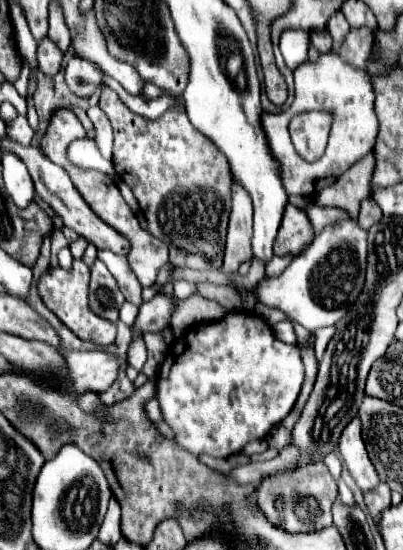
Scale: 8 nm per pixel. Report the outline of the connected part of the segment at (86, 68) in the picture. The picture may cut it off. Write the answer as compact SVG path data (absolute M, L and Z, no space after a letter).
M74 56L66 68L66 84L76 96L90 96L102 84L102 72L92 62Z

